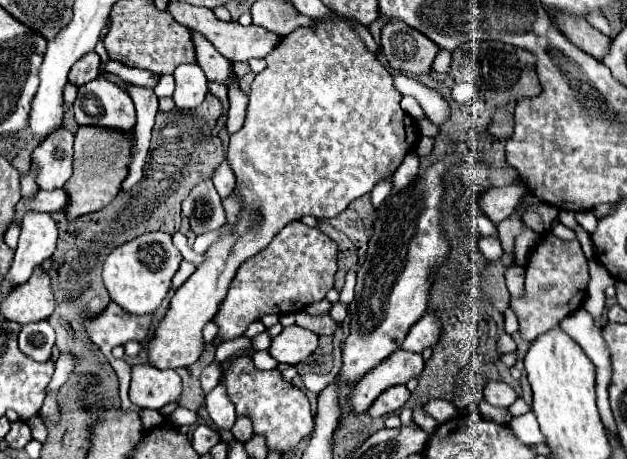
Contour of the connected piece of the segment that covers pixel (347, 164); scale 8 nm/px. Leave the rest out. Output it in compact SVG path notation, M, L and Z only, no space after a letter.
M339 17L339 21L333 23L325 23L325 21L317 21L317 29L307 29L307 27L297 27L293 33L289 33L287 37L281 39L281 43L265 57L267 67L265 71L261 71L253 83L251 83L251 93L249 93L249 105L247 105L247 115L245 115L245 123L243 127L231 135L231 143L229 143L229 151L227 151L227 161L235 173L235 197L239 199L239 217L233 225L233 229L225 235L219 235L219 239L205 251L205 261L197 267L197 271L175 291L169 311L165 315L165 319L159 323L157 331L155 331L155 339L149 343L149 361L153 367L161 367L161 369L175 369L175 367L189 367L193 365L203 351L203 327L215 317L221 301L225 299L229 285L237 273L237 269L241 267L241 263L245 263L245 259L257 255L261 249L265 249L271 239L291 221L301 219L303 215L313 215L317 219L325 219L325 217L337 217L351 201L355 201L361 195L371 193L371 189L375 187L375 183L379 183L381 179L391 179L395 169L399 167L399 163L403 161L403 157L407 153L411 153L419 141L419 132L417 123L409 121L407 113L403 113L401 109L401 95L397 93L397 89L391 83L391 73L377 61L375 55L367 53L367 49L363 49L363 43L359 41L359 37L355 37L355 33L351 33L351 29L347 29L347 21Z

